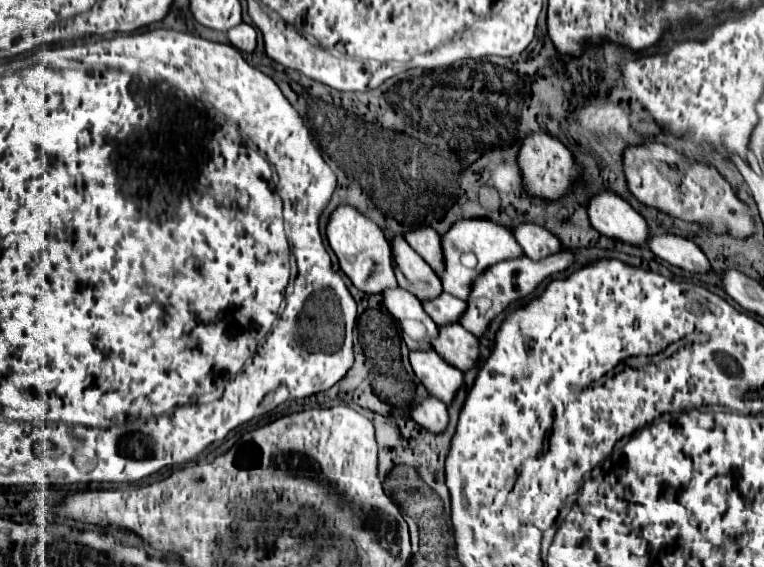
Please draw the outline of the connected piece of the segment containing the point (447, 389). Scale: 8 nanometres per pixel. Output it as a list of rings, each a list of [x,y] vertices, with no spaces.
[[[434,348],[410,352],[410,364],[432,396],[444,400],[446,404],[452,402],[462,384],[462,372],[456,366],[448,364]]]

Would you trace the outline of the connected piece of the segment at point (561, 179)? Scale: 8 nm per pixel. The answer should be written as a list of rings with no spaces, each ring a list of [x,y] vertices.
[[[530,134],[518,154],[518,164],[522,168],[526,190],[532,196],[542,196],[544,200],[556,200],[566,194],[570,182],[580,176],[580,166],[574,162],[570,150],[550,134]]]

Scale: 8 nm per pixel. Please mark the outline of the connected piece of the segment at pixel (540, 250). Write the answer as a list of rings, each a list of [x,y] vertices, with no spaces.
[[[514,224],[510,232],[522,246],[524,254],[532,260],[540,260],[542,256],[560,252],[560,240],[556,240],[556,236],[552,236],[546,228],[540,228],[538,224]]]

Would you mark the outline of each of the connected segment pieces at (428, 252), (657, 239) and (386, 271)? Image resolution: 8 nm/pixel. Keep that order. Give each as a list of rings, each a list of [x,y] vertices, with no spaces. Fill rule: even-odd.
[[[424,226],[424,228],[412,228],[412,232],[408,232],[408,236],[404,238],[432,266],[432,270],[440,274],[442,270],[440,234],[432,226]]]
[[[652,234],[646,240],[648,248],[660,256],[662,260],[670,262],[672,266],[684,268],[688,272],[708,272],[710,262],[704,256],[704,252],[688,238],[676,236],[676,234]]]
[[[340,204],[330,218],[326,226],[326,238],[334,254],[338,256],[342,272],[352,280],[352,284],[368,294],[380,294],[386,288],[394,288],[396,276],[392,272],[392,250],[380,228],[368,220],[368,216],[360,216],[356,208],[348,208],[348,204]]]

